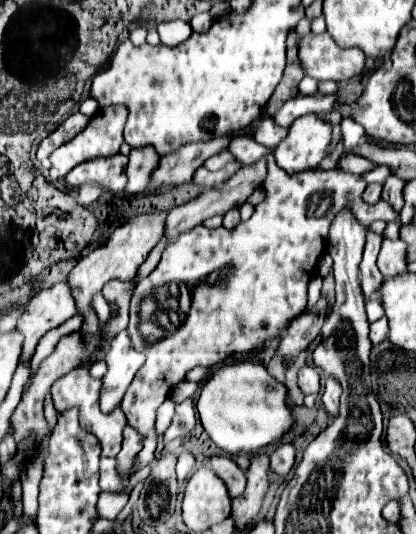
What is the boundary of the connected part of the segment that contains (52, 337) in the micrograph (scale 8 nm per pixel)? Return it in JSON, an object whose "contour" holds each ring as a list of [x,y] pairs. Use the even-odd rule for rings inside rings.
{"contour":[[[81,314],[73,316],[73,324],[65,324],[65,326],[59,326],[53,330],[50,330],[47,333],[47,336],[39,342],[37,352],[35,352],[35,356],[33,356],[33,360],[31,360],[31,376],[29,376],[29,380],[25,382],[23,390],[25,390],[25,388],[29,388],[29,384],[31,384],[33,376],[35,376],[35,372],[37,372],[37,364],[39,364],[45,356],[49,356],[49,352],[53,352],[60,338],[69,334],[71,330],[77,330],[79,326],[81,326]],[[61,328],[63,328],[63,330],[61,330]]]}

